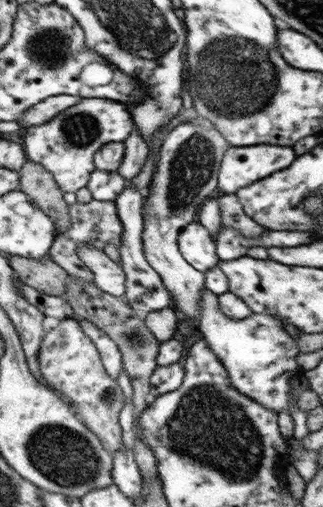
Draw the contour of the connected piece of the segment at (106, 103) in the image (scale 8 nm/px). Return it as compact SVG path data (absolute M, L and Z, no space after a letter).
M99 97L82 98L42 125L28 127L24 135L24 147L28 159L40 164L51 173L63 193L77 193L87 187L90 175L95 171L94 154L104 144L123 142L135 127L131 113L125 104Z

